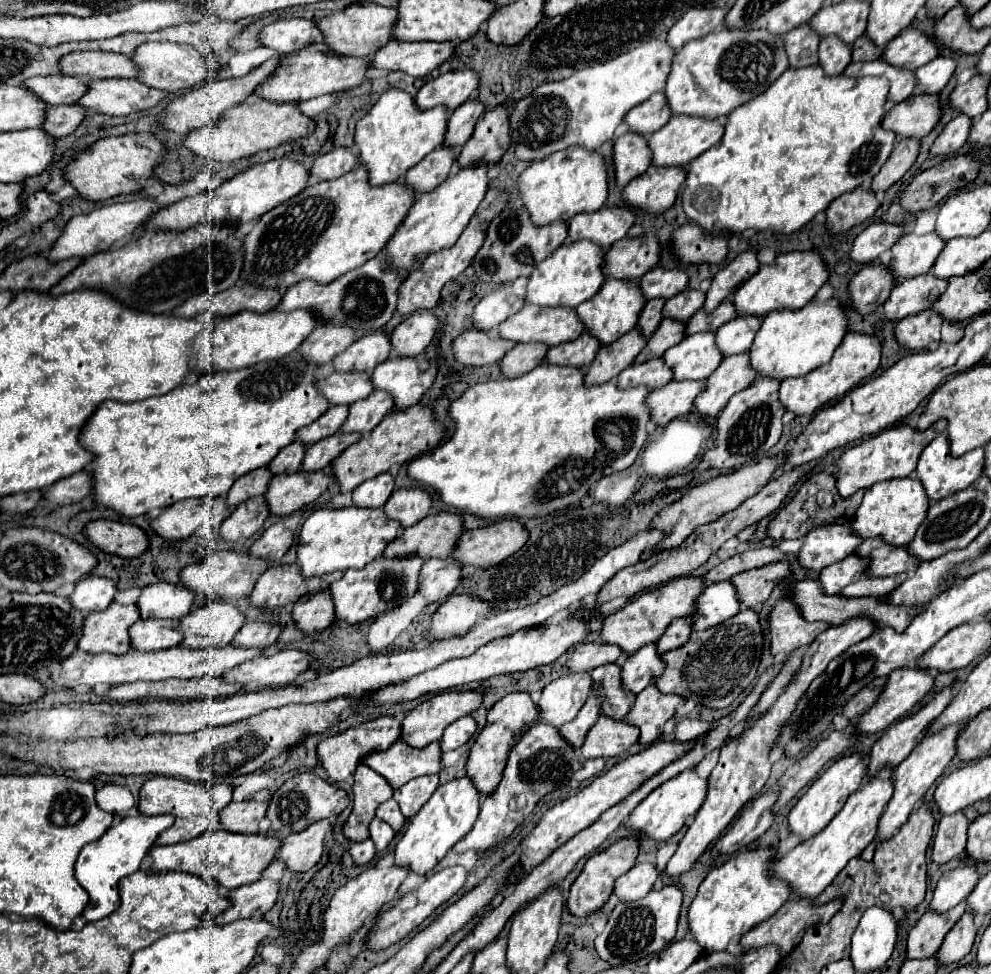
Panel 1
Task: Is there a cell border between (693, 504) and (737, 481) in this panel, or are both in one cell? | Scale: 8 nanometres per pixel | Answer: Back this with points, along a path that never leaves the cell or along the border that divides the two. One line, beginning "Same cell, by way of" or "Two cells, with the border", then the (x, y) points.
Same cell, by way of (715, 491)

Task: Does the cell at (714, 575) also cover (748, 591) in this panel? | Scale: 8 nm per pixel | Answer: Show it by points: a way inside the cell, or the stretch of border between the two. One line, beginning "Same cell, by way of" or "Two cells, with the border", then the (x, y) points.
Two cells, with the border (731, 580), (731, 577), (734, 577), (737, 573), (742, 573), (749, 569), (759, 569), (759, 567), (764, 567), (765, 565), (786, 560)

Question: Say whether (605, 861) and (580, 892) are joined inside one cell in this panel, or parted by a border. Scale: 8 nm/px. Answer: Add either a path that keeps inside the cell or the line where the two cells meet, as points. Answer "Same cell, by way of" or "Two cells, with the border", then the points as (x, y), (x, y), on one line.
Same cell, by way of (593, 877)

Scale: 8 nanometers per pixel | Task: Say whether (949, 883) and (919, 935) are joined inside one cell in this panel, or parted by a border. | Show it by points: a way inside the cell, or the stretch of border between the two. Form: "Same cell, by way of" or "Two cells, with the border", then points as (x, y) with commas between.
Two cells, with the border (928, 908), (935, 910), (939, 913), (944, 913), (947, 912), (949, 909), (955, 907), (955, 905), (958, 905), (961, 901), (966, 900)

